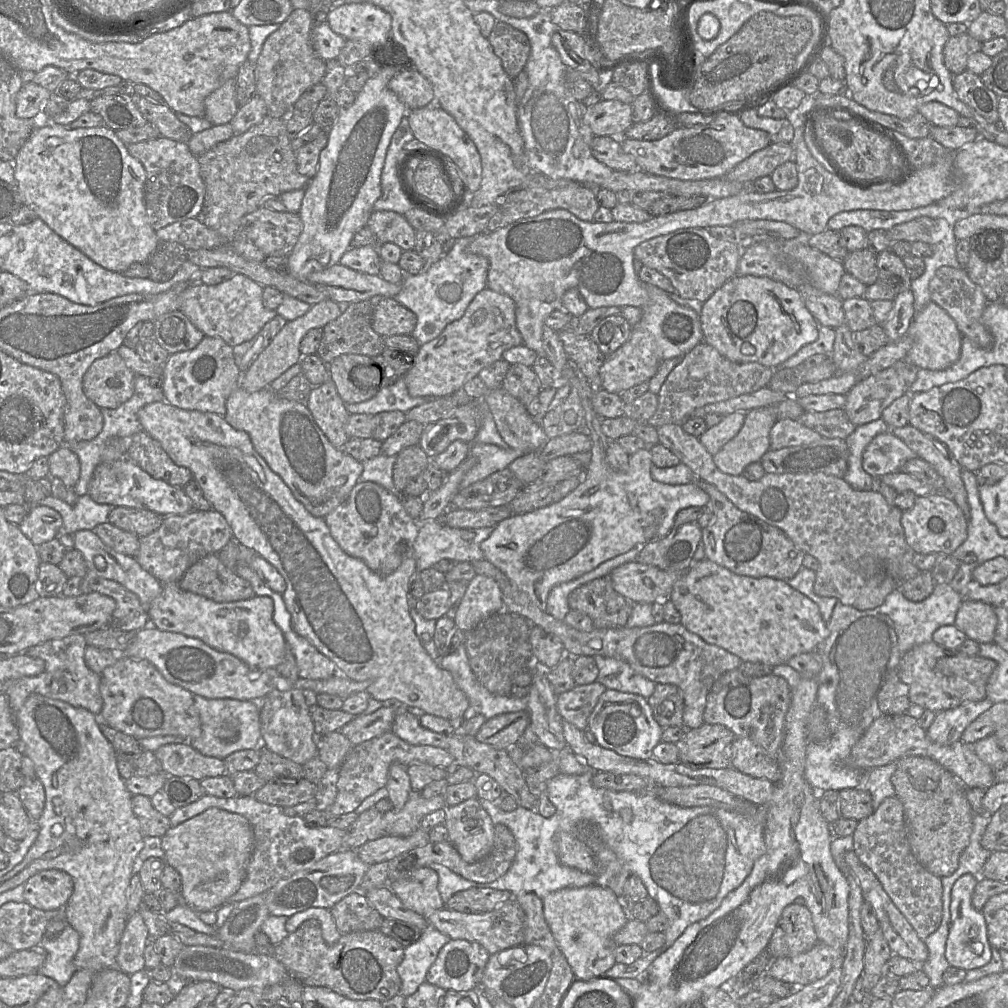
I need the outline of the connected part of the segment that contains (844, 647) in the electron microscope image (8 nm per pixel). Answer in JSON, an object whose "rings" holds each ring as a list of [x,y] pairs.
{"rings":[[[950,584],[936,585],[933,592],[920,602],[906,599],[899,589],[891,592],[880,606],[858,610],[838,601],[832,616],[827,622],[829,637],[818,646],[822,658],[822,670],[818,675],[817,703],[826,710],[831,729],[831,738],[826,743],[808,741],[806,749],[805,778],[817,791],[841,791],[844,789],[861,788],[872,796],[874,809],[888,797],[895,796],[891,777],[896,770],[896,763],[876,767],[870,771],[861,771],[847,765],[852,748],[864,735],[870,725],[883,714],[877,703],[877,695],[886,682],[888,675],[896,668],[903,655],[916,645],[931,642],[933,633],[941,626],[953,625],[957,611],[961,605],[960,594]]]}

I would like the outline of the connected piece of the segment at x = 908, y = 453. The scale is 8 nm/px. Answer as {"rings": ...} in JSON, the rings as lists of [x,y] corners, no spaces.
{"rings":[[[892,432],[878,434],[862,455],[864,470],[874,479],[901,471],[903,465],[918,455]]]}

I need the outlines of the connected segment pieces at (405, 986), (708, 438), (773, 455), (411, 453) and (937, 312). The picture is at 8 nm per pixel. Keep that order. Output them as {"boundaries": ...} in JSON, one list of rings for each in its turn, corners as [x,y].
{"boundaries":[[[[429,926],[422,931],[420,938],[404,948],[404,958],[397,967],[401,978],[400,995],[408,997],[426,981],[429,968],[435,962],[441,948],[450,937]]],[[[737,411],[725,415],[721,422],[707,428],[707,430],[698,437],[712,456],[718,453],[729,440],[737,435],[743,426],[747,412],[748,411]]],[[[824,438],[814,442],[769,449],[760,459],[767,473],[824,473],[843,478],[848,469],[846,439]]],[[[420,445],[403,449],[397,456],[393,467],[393,482],[398,493],[414,477],[421,475],[431,459]]],[[[930,301],[922,310],[915,313],[906,335],[912,339],[912,347],[906,360],[919,369],[946,369],[953,365],[961,355],[963,335],[954,319],[933,301]]]]}

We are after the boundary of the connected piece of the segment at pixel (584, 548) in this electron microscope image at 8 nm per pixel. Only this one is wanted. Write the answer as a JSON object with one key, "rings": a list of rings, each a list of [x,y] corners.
{"rings":[[[572,364],[563,370],[563,378],[578,392],[592,441],[591,460],[581,477],[581,483],[557,502],[502,520],[480,544],[485,559],[545,612],[552,588],[590,572],[635,546],[666,537],[674,528],[675,517],[681,509],[706,507],[710,501],[709,495],[695,481],[673,485],[653,479],[650,447],[630,455],[626,472],[613,470],[606,461],[606,448],[610,440],[602,432],[602,418],[592,406],[596,386]]]}

